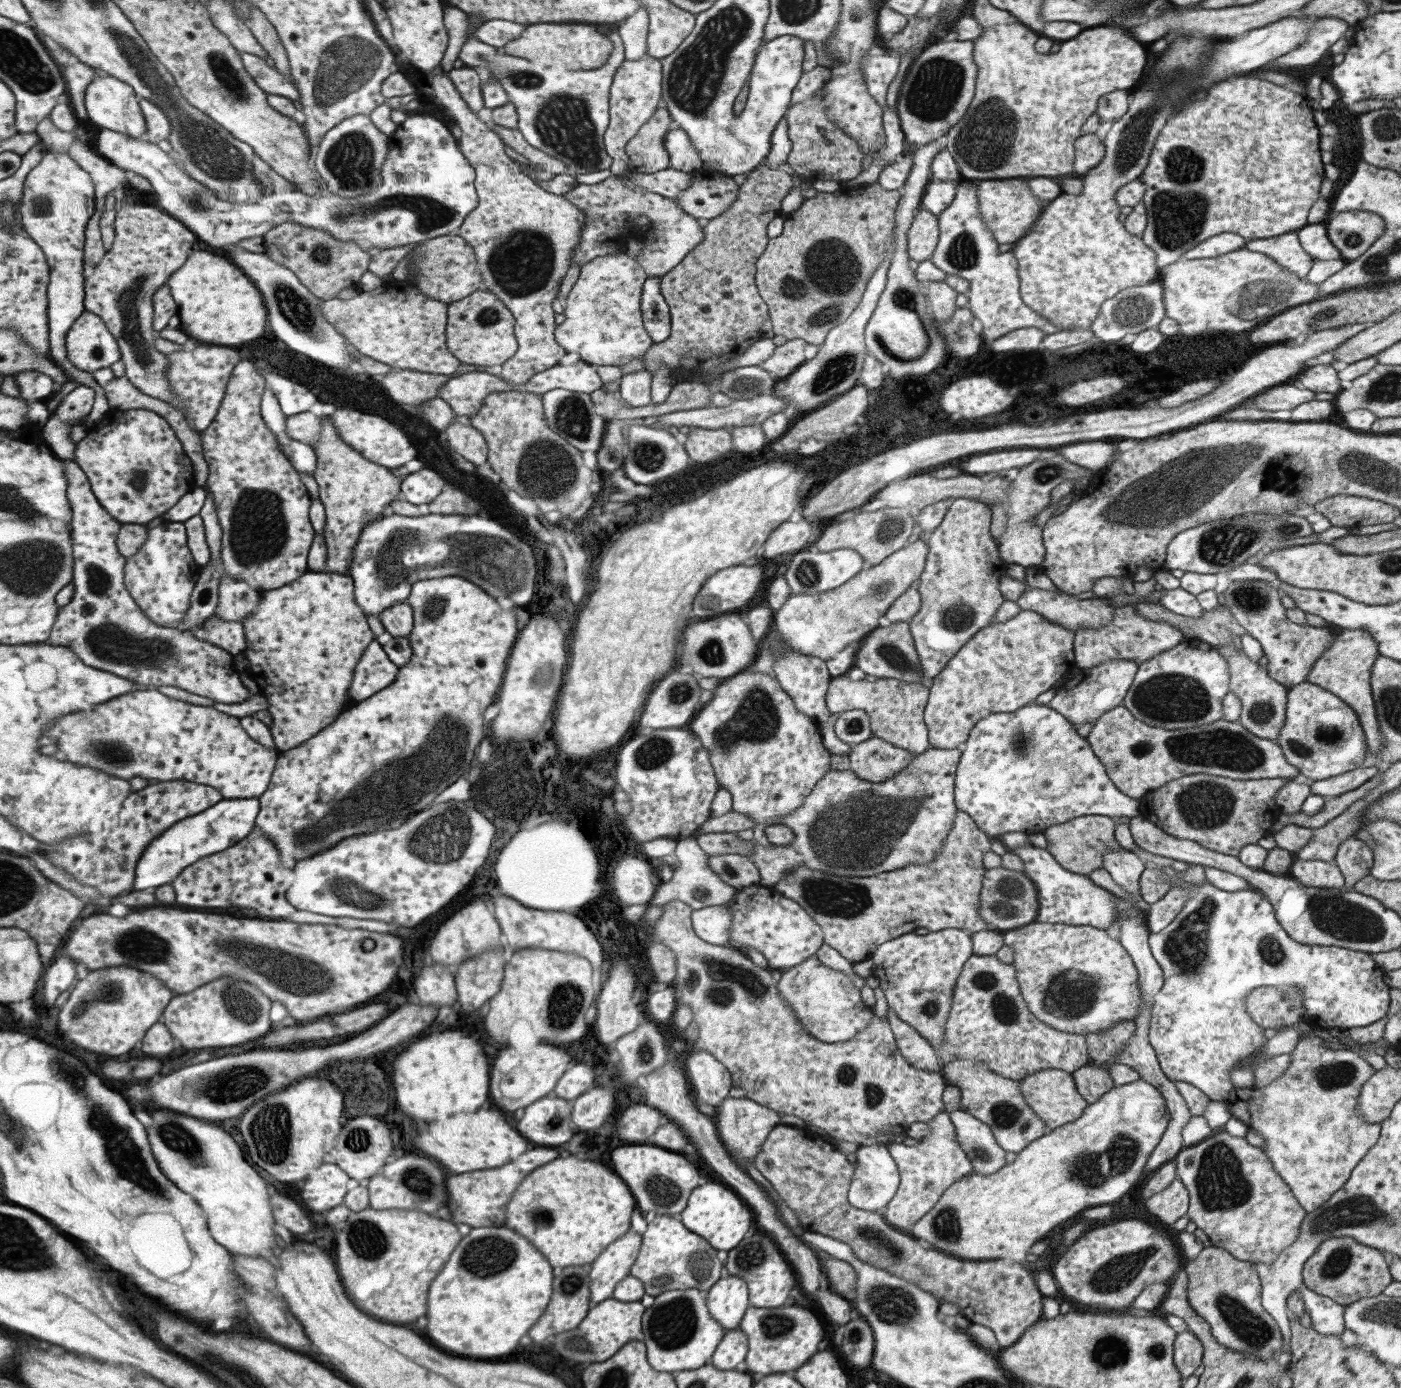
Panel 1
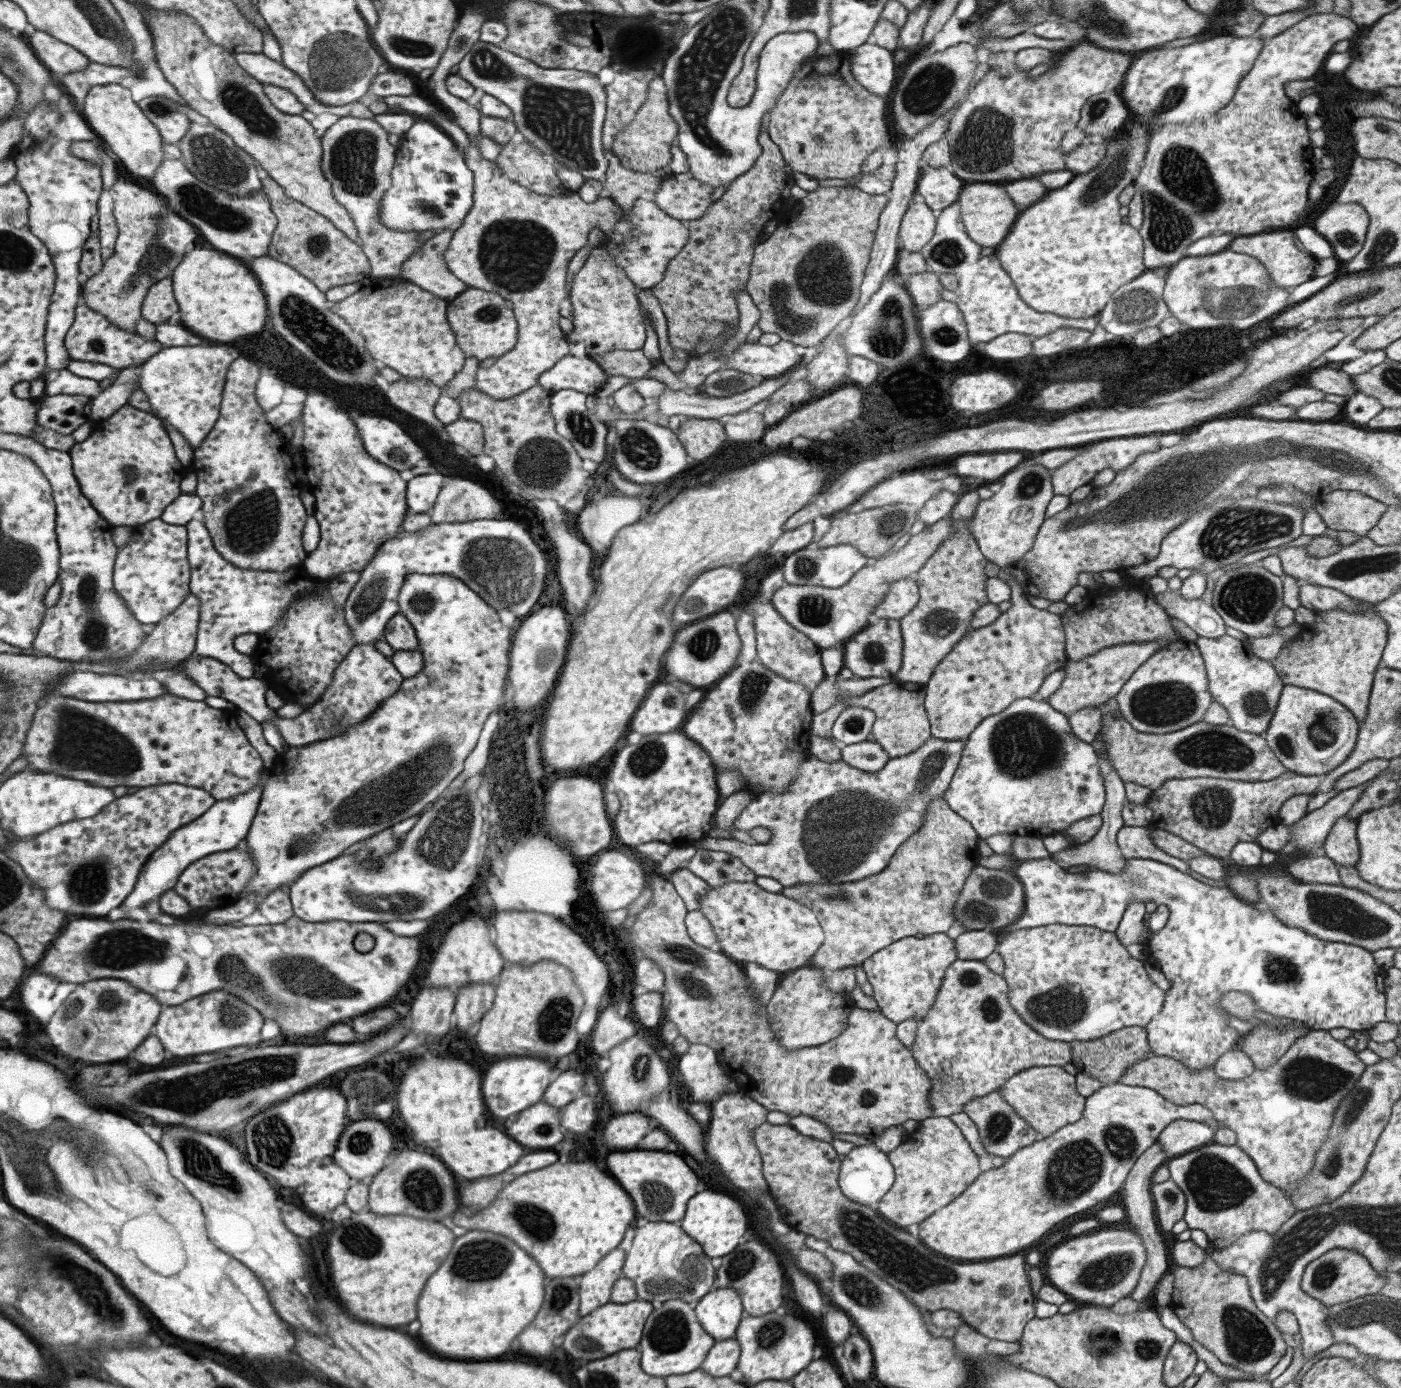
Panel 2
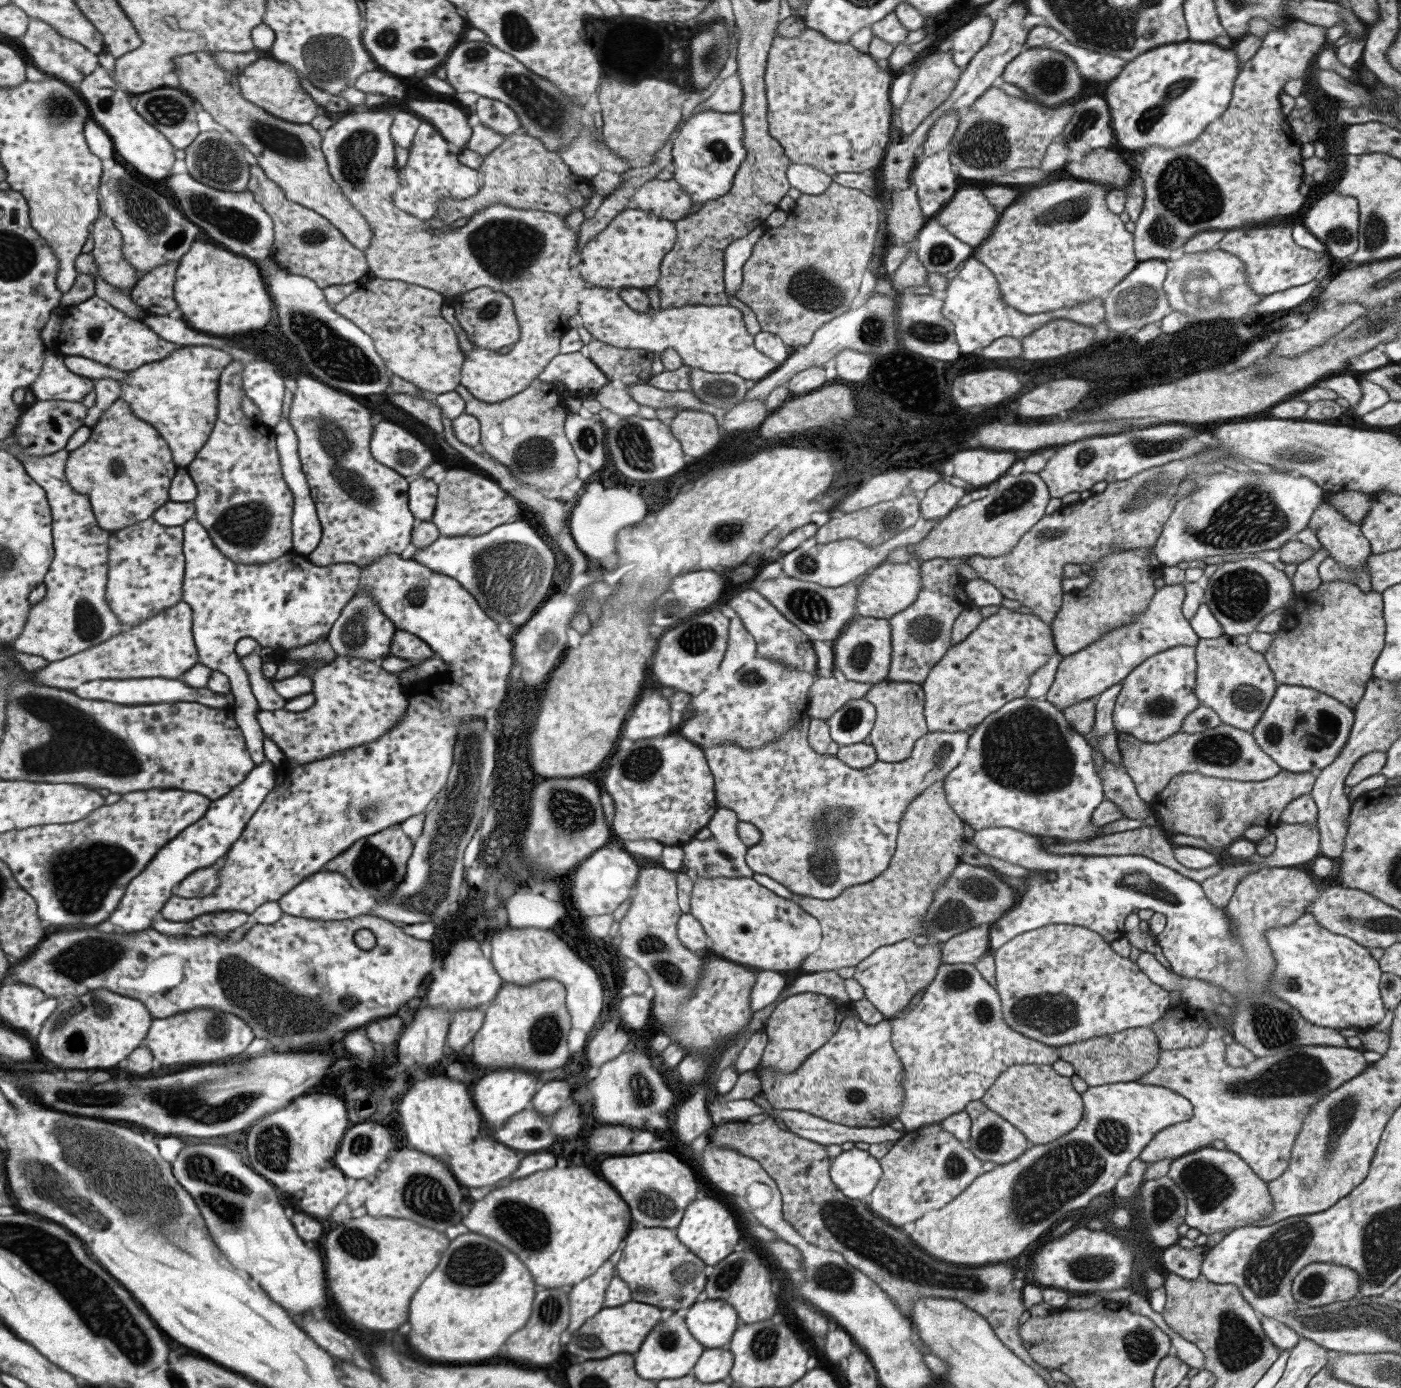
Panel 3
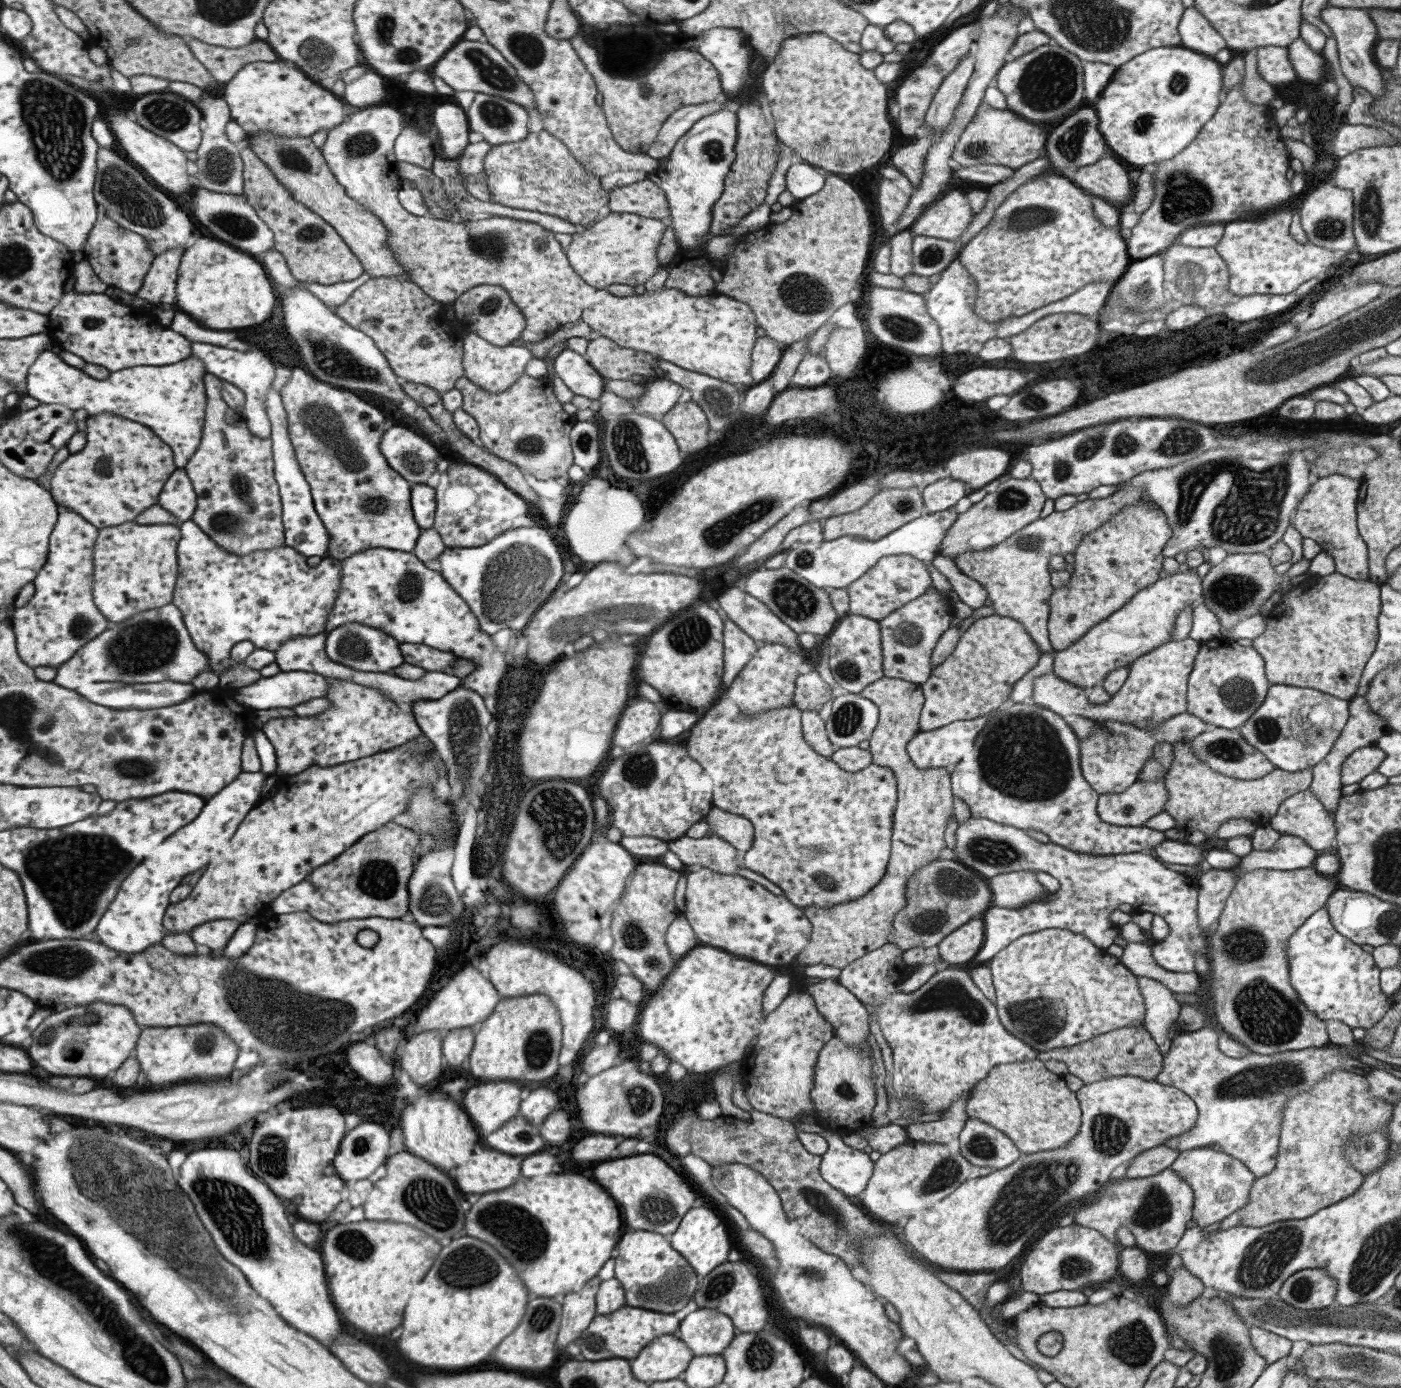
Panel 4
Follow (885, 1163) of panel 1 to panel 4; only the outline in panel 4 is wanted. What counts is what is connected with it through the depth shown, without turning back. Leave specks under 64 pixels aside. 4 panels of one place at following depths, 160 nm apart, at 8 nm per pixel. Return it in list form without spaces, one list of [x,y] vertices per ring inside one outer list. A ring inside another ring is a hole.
[[[823,1129],[821,1136],[828,1144],[818,1166],[821,1178],[847,1197],[859,1196],[872,1175],[868,1154],[845,1145],[840,1134],[829,1129]]]

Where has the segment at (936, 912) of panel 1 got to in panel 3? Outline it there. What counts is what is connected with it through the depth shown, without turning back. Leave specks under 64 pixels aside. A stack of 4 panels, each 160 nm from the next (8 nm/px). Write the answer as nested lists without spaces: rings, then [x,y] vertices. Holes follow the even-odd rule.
[[[937,780],[918,794],[905,809],[899,823],[894,853],[888,860],[887,868],[868,883],[844,888],[843,892],[832,899],[821,900],[808,896],[795,896],[796,903],[807,914],[819,921],[821,940],[817,950],[806,956],[800,968],[807,973],[838,971],[846,966],[861,963],[876,948],[919,936],[924,932],[922,918],[931,904],[936,888],[960,862],[962,856],[963,822],[947,804],[942,780]]]

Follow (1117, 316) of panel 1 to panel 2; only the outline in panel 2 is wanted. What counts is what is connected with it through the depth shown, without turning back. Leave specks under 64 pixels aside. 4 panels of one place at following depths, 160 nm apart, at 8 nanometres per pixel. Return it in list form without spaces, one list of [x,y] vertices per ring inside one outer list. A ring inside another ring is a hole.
[[[1167,266],[1144,270],[1139,277],[1121,285],[1113,296],[1117,299],[1115,317],[1118,320],[1141,321],[1143,328],[1147,328],[1157,326],[1161,320],[1170,316],[1162,300],[1167,271]]]

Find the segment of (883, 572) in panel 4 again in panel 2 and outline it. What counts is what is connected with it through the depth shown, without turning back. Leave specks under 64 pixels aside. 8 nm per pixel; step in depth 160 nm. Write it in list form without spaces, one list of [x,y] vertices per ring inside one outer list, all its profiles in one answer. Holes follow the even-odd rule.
[[[905,577],[894,580],[884,599],[873,609],[871,620],[892,619],[899,621],[918,601],[918,588],[915,578]]]

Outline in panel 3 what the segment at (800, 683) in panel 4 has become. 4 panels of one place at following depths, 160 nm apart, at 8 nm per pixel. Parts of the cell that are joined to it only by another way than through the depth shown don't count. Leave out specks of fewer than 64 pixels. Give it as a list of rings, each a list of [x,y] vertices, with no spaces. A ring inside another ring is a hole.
[[[816,677],[807,693],[807,717],[827,720],[841,705],[849,700],[864,698],[865,693],[873,686],[871,683],[858,683],[845,680],[837,682],[834,677]]]

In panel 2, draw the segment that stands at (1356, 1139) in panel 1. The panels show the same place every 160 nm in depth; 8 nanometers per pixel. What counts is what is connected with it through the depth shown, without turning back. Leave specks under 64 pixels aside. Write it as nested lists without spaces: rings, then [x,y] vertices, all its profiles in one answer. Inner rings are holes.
[[[1310,1029],[1305,1036],[1293,1041],[1275,1064],[1263,1070],[1254,1069],[1241,1080],[1225,1080],[1214,1073],[1213,1066],[1189,1072],[1187,1065],[1181,1064],[1179,1060],[1150,1054],[1147,1058],[1125,1067],[1118,1083],[1151,1088],[1163,1099],[1177,1106],[1201,1104],[1203,1108],[1209,1109],[1213,1113],[1216,1130],[1221,1127],[1233,1130],[1236,1134],[1235,1145],[1255,1163],[1261,1178],[1289,1194],[1296,1190],[1298,1181],[1313,1168],[1315,1153],[1327,1138],[1333,1113],[1341,1099],[1358,1081],[1362,1069],[1362,1062],[1352,1049],[1341,1041],[1333,1040],[1327,1031]],[[1179,1119],[1170,1122],[1163,1129],[1156,1142],[1161,1145],[1168,1160],[1212,1142],[1214,1132],[1202,1122]]]

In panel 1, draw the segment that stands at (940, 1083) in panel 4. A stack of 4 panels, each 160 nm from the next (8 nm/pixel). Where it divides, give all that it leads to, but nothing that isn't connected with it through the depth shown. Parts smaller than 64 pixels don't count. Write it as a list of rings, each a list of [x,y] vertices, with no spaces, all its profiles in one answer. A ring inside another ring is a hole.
[[[971,955],[953,984],[950,1015],[945,1021],[943,1041],[933,1048],[938,1063],[976,1060],[991,1072],[1014,1081],[1045,1068],[1072,1073],[1087,1064],[1083,1035],[1057,1032],[1041,1024],[1021,1000],[1013,964],[1003,964],[995,955]]]

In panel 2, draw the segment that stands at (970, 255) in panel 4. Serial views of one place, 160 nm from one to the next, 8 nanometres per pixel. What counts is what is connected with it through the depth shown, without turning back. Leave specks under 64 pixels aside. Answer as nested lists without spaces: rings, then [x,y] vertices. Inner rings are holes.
[[[1127,117],[1117,133],[1106,140],[1106,153],[1093,170],[1074,175],[1061,188],[1047,189],[1037,202],[1019,211],[1005,238],[992,249],[991,253],[995,254],[1020,299],[1029,308],[1063,318],[1089,318],[1107,304],[1121,285],[1131,282],[1145,270],[1141,235],[1129,223],[1121,223],[1118,196],[1121,190],[1133,184],[1143,162],[1149,136],[1146,124]]]

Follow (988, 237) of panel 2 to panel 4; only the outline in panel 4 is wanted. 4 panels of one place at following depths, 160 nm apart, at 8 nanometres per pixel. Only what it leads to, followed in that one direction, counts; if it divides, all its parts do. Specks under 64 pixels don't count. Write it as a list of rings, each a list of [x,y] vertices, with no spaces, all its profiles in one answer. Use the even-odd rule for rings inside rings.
[[[949,187],[934,200],[909,226],[912,236],[928,236],[948,241],[957,240],[975,216],[967,197]]]

